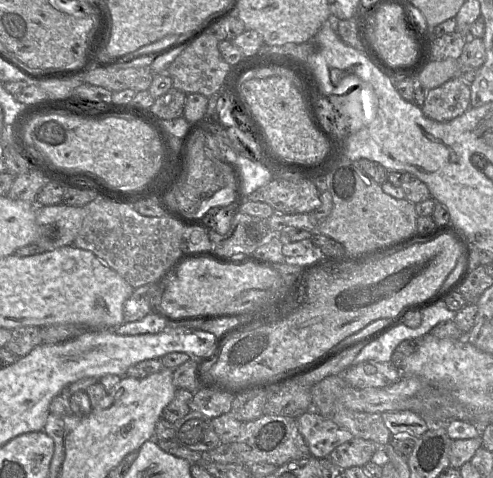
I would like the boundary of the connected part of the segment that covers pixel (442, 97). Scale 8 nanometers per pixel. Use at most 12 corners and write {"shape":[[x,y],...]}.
{"shape":[[451,78],[428,91],[422,112],[450,121],[471,107],[470,84]]}

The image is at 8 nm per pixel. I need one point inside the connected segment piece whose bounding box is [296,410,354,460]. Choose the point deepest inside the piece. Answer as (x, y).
(322, 435)

